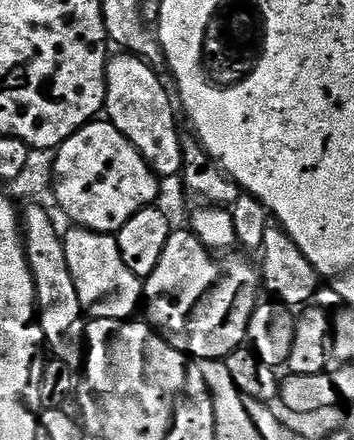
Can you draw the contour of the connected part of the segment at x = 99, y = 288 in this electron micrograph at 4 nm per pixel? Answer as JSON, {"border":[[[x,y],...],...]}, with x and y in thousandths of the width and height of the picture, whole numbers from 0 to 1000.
{"border":[[[203,516],[178,539],[186,595],[226,675],[232,705],[263,725],[364,727],[401,693],[407,643],[353,602],[333,541],[308,527]]]}

